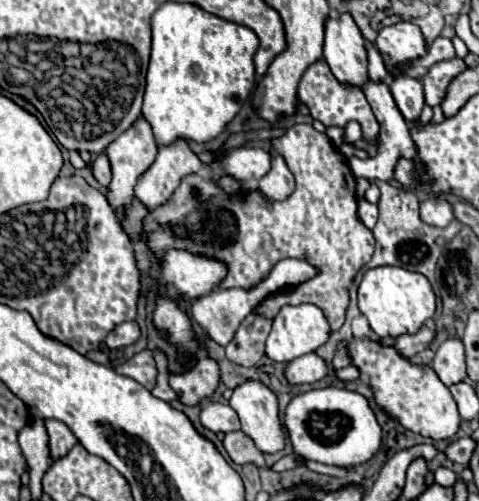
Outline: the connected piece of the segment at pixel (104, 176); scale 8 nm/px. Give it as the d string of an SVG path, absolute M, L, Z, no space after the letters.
M98 154L96 156L96 162L92 162L92 170L94 170L94 178L102 184L102 186L108 186L110 184L110 160L106 154Z

